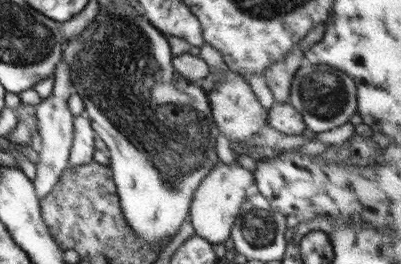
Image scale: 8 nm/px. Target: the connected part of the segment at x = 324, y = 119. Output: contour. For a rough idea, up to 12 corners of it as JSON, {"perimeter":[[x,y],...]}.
{"perimeter":[[324,63],[294,74],[288,103],[318,134],[358,113],[353,79]]}

